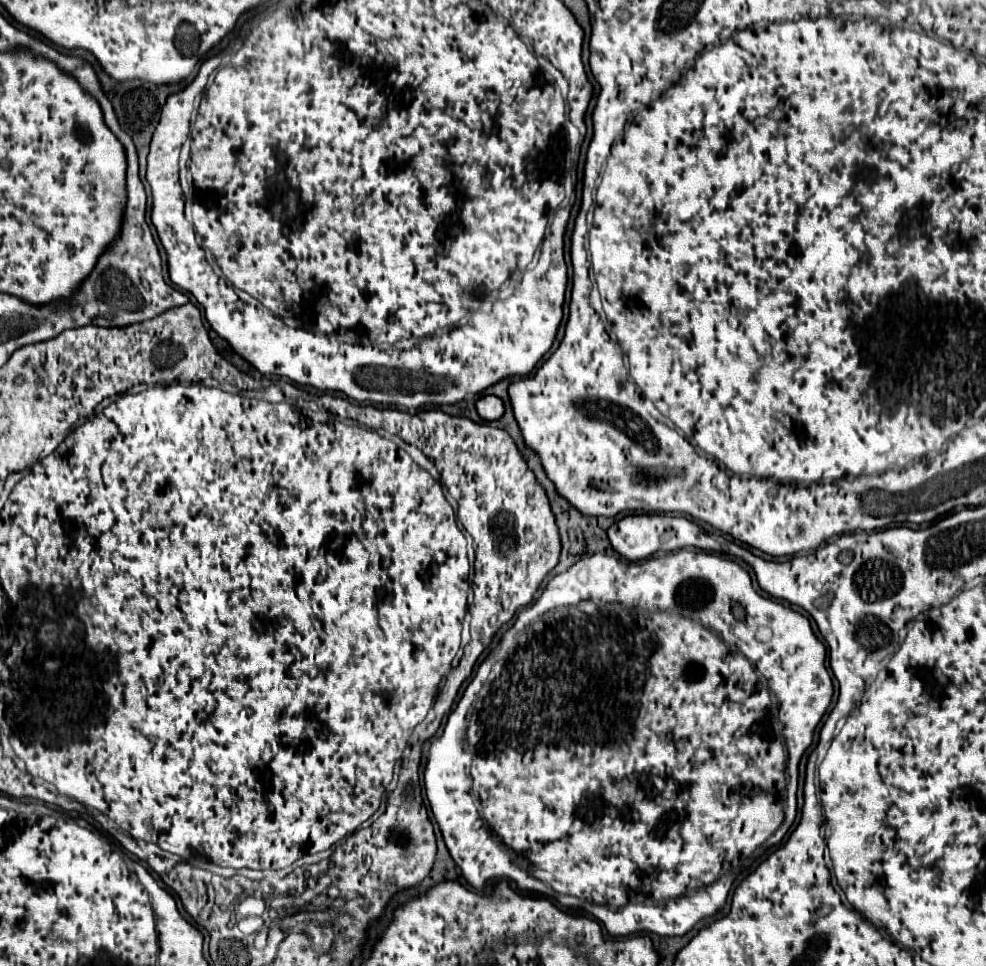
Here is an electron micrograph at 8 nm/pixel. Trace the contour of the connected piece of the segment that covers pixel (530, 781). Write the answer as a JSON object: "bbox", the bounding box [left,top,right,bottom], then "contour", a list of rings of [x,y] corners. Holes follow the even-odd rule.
{"bbox":[425,551,833,937],"contour":[[[679,551],[679,553],[673,553],[673,555],[655,555],[655,557],[649,557],[645,561],[639,561],[639,563],[631,563],[631,561],[621,561],[621,559],[615,559],[611,555],[591,555],[591,557],[583,557],[581,561],[577,561],[569,571],[561,573],[561,575],[555,575],[547,587],[543,589],[541,597],[534,601],[531,605],[524,608],[517,616],[517,619],[513,626],[508,629],[501,638],[499,645],[493,650],[487,661],[483,661],[475,673],[475,677],[471,679],[471,683],[467,685],[461,701],[457,703],[455,711],[449,715],[447,719],[447,725],[445,725],[445,731],[439,739],[433,739],[431,741],[431,749],[429,749],[429,759],[427,759],[427,767],[425,767],[425,791],[427,791],[427,797],[429,797],[429,803],[431,803],[431,811],[441,827],[441,833],[443,833],[443,839],[445,839],[445,845],[453,857],[453,861],[461,867],[465,879],[477,887],[477,889],[483,889],[487,881],[495,879],[495,881],[513,881],[517,883],[517,887],[523,889],[523,885],[531,885],[531,889],[535,889],[535,893],[543,893],[547,897],[553,897],[557,899],[561,905],[567,905],[569,909],[581,909],[581,911],[587,911],[591,915],[595,915],[603,925],[605,929],[611,933],[611,935],[631,935],[631,933],[639,933],[639,931],[651,931],[651,933],[657,933],[661,937],[675,937],[675,935],[685,935],[689,929],[693,929],[703,917],[709,917],[713,913],[717,913],[725,901],[727,901],[727,893],[733,885],[733,879],[739,877],[739,873],[749,865],[749,861],[753,859],[751,855],[757,851],[757,847],[765,849],[769,843],[775,845],[779,843],[785,833],[789,831],[789,827],[793,825],[795,821],[795,813],[797,813],[797,803],[795,803],[795,793],[798,789],[798,774],[799,763],[803,753],[807,751],[807,747],[811,745],[813,741],[813,731],[815,727],[819,725],[821,717],[825,715],[827,707],[831,705],[833,697],[833,683],[829,672],[825,667],[826,659],[826,646],[822,641],[819,641],[813,631],[811,631],[811,625],[807,621],[807,617],[791,611],[789,607],[783,607],[781,603],[773,601],[773,599],[765,599],[761,597],[755,589],[753,589],[753,583],[751,583],[751,577],[749,573],[739,567],[735,561],[731,559],[723,559],[723,557],[717,557],[717,555],[711,555],[711,553],[705,553],[705,551]],[[465,733],[467,733],[467,741],[469,741],[469,751],[473,755],[473,761],[471,761],[471,755],[465,751]],[[503,849],[507,849],[511,853],[511,861],[515,861],[515,867],[517,869],[509,869],[509,853],[503,853]]]}

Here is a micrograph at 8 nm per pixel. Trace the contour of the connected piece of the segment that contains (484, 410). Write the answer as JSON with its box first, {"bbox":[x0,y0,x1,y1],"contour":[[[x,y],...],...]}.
{"bbox":[477,395,505,421],"contour":[[[485,395],[477,401],[477,411],[481,415],[481,419],[485,421],[497,421],[505,415],[505,405],[499,397],[495,395]]]}

